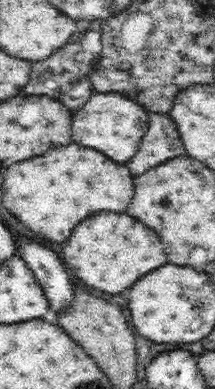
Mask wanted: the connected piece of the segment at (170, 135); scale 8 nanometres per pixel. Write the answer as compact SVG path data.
M149 113L149 131L145 133L137 155L127 163L133 175L141 175L147 169L161 165L173 157L185 155L185 147L179 139L177 126L167 114Z

